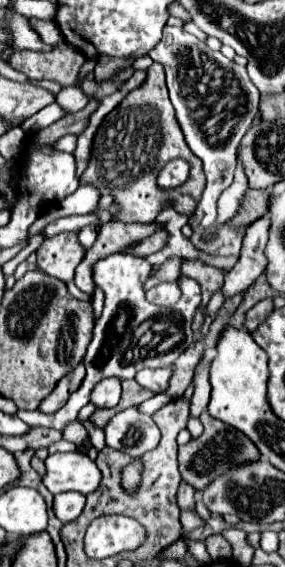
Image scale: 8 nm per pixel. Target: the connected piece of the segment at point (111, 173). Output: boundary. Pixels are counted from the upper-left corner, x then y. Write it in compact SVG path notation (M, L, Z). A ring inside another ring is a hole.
M153 64L147 70L145 82L127 94L127 98L107 116L95 136L91 162L81 174L81 182L97 186L101 194L113 194L115 202L121 204L119 220L127 224L151 224L165 206L173 206L183 216L193 216L205 190L203 164L189 150L179 128L173 104L167 94L165 72L161 64ZM173 158L191 160L191 180L175 192L159 192L159 188L155 188L155 176L159 174L159 168L163 168L163 164Z

